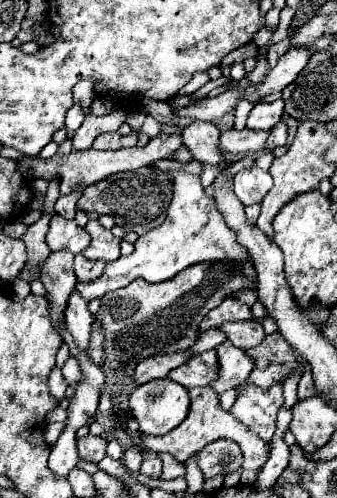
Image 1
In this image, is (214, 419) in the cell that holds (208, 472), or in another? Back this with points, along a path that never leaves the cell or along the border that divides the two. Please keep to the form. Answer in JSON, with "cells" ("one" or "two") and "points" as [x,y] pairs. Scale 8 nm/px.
{"cells":"two","points":[[194,457],[195,454],[201,452],[211,442],[220,439],[233,440],[242,448],[242,470]]}

